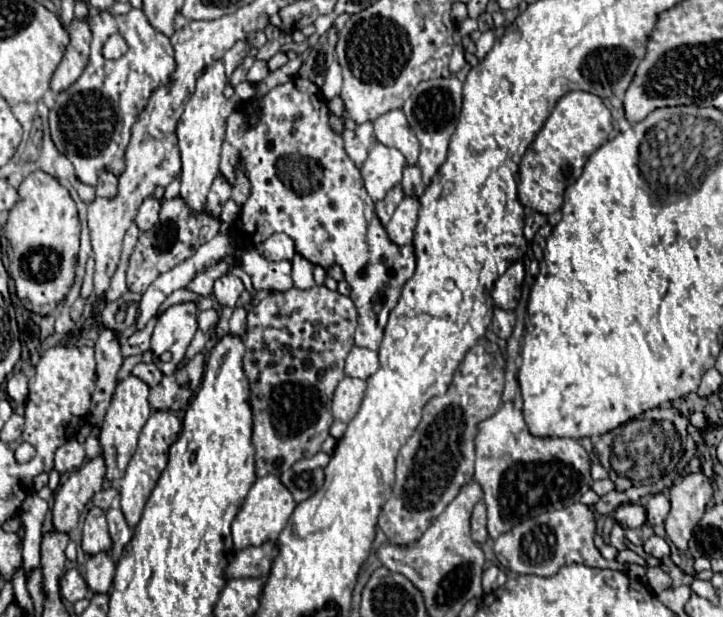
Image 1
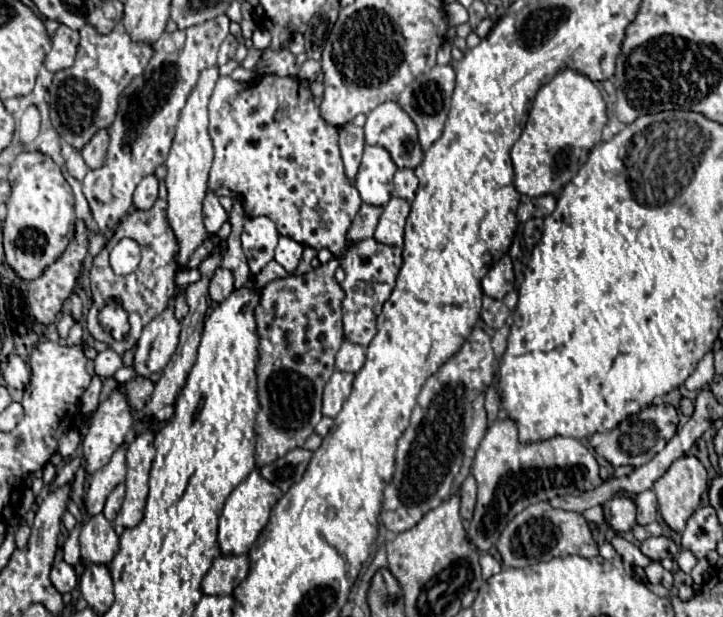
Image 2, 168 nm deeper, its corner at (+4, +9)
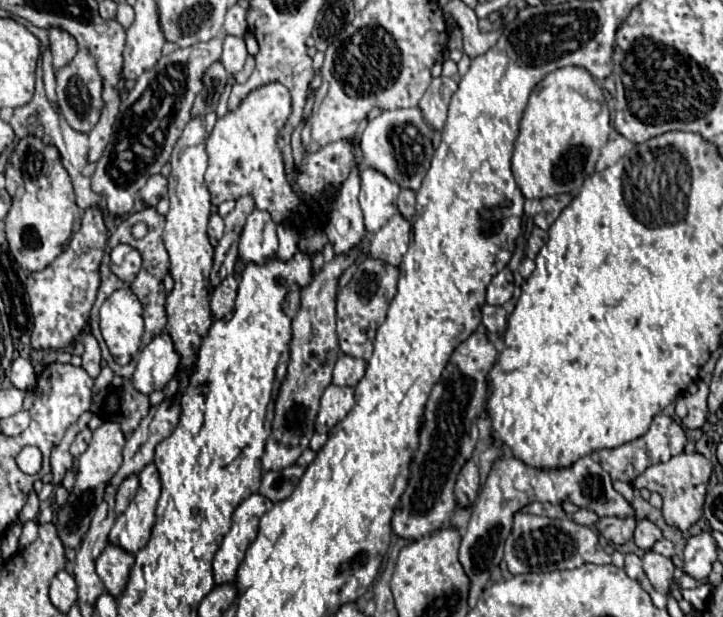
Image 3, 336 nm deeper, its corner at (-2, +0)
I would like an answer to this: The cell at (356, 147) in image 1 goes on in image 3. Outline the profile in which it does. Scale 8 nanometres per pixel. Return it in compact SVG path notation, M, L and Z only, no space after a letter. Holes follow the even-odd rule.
M353 167L323 227L329 241L333 243L335 255L349 253L367 235L357 195L359 195L359 173Z

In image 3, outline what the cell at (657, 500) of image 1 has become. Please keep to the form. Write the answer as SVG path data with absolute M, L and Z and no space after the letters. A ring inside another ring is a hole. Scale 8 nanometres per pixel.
M641 519L637 523L637 529L635 529L635 545L643 551L649 551L653 547L655 541L661 539L661 531L657 529L655 523L651 523L649 519Z

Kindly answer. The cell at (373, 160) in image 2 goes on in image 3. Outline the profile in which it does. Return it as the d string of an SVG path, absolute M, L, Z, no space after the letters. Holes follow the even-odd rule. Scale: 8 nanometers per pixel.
M367 167L361 173L361 193L359 193L359 205L363 209L365 217L365 229L369 233L379 231L391 215L397 213L397 195L401 187L393 181L389 181L379 171Z

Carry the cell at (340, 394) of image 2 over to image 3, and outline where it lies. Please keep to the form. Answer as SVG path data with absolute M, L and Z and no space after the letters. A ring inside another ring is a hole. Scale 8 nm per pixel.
M329 385L321 395L321 405L315 421L317 433L329 433L333 425L337 425L355 405L353 389L351 387L337 387Z

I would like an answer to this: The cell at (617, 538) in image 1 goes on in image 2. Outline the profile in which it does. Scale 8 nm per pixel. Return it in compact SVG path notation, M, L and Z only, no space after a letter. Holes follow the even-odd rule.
M615 536L615 538L611 540L611 544L613 544L613 548L617 550L617 554L619 554L625 562L629 562L629 564L635 564L635 566L645 568L645 566L651 562L651 558L643 556L641 550L639 550L635 544L627 542L623 536Z

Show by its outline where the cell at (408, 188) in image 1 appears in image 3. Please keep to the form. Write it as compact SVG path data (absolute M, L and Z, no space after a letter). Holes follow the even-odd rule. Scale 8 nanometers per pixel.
M401 189L399 199L397 199L397 209L405 219L413 219L413 215L415 215L415 191Z

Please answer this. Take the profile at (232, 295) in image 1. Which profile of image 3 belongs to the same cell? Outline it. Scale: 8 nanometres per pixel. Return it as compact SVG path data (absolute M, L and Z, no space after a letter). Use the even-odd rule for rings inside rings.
M229 275L211 293L211 313L213 313L213 317L221 319L223 315L227 315L231 311L233 303L235 303L235 297L237 297L237 279L233 275Z

